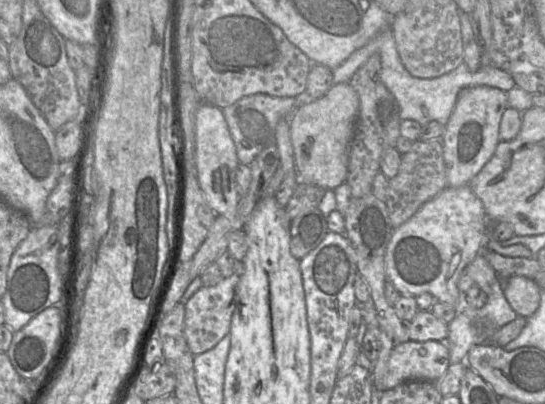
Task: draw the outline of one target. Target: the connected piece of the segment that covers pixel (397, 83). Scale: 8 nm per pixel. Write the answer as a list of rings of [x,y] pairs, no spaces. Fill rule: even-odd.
[[[385,29],[366,45],[354,51],[339,67],[333,70],[333,85],[349,82],[357,70],[374,54],[379,54],[381,60],[380,78],[386,88],[395,96],[400,107],[401,120],[412,119],[421,125],[430,121],[438,121],[446,126],[457,101],[459,92],[470,86],[490,86],[505,92],[515,87],[512,75],[494,65],[481,65],[479,70],[471,72],[462,63],[456,69],[435,78],[417,78],[412,76],[402,64],[395,38],[391,29]]]

